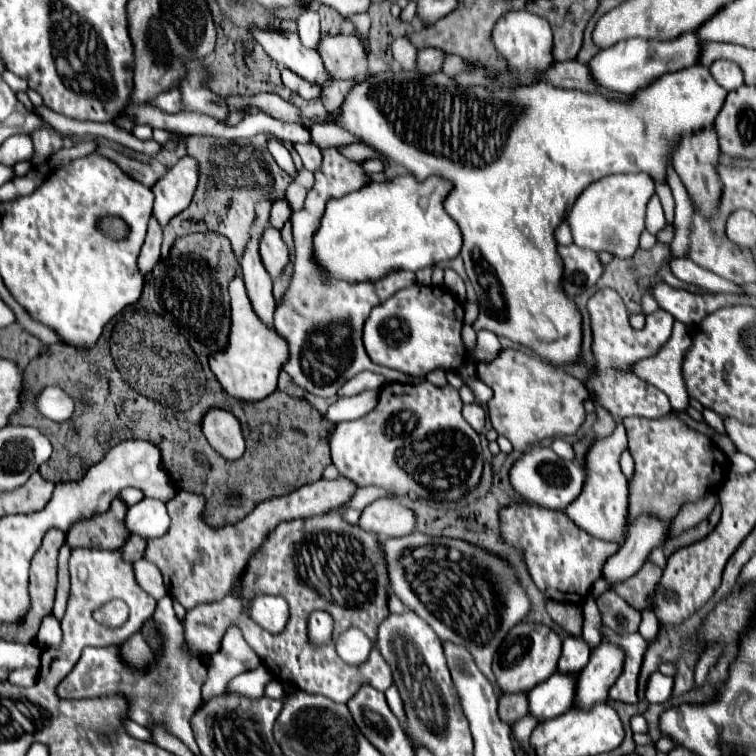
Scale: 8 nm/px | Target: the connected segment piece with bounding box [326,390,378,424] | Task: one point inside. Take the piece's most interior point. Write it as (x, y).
(344, 408)

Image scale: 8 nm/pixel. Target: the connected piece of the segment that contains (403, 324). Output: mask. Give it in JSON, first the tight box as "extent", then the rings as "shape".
{"extent":[364,284,468,376],"shape":[[[414,284],[374,306],[364,324],[364,346],[374,364],[382,364],[410,376],[426,376],[436,368],[456,372],[464,364],[464,358],[468,358],[462,342],[462,324],[464,306],[454,294],[440,286],[430,288]]]}

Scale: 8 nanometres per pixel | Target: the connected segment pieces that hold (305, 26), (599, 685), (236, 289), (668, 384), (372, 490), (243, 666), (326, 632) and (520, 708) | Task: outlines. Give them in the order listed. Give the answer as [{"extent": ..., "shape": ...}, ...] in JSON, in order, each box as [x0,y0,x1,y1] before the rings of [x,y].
[{"extent":[298,10,320,50],"shape":[[[306,10],[306,14],[302,14],[302,18],[298,18],[298,34],[300,40],[306,48],[316,50],[318,42],[320,42],[320,20],[318,20],[318,12],[316,10]]]},{"extent":[574,640,624,708],"shape":[[[602,640],[598,648],[592,650],[590,662],[578,674],[578,688],[574,704],[588,708],[600,704],[608,698],[610,686],[616,682],[624,666],[624,650],[618,644]]]},{"extent":[210,274,288,402],"shape":[[[240,274],[230,282],[230,298],[232,298],[232,330],[230,342],[226,350],[210,356],[210,368],[214,370],[220,386],[234,398],[256,402],[270,396],[278,386],[278,374],[286,364],[288,350],[286,340],[278,334],[278,330],[270,330],[262,320],[254,314],[250,306],[244,280]]]},{"extent":[634,321,690,412],"shape":[[[675,321],[669,340],[658,350],[658,354],[634,364],[634,374],[662,390],[672,404],[674,412],[686,412],[688,394],[682,380],[682,358],[690,348],[690,327]]]},{"extent":[346,486,386,510],"shape":[[[364,486],[364,488],[358,488],[356,496],[348,502],[346,508],[364,510],[366,504],[372,504],[374,500],[380,500],[380,498],[384,498],[384,496],[386,496],[386,492],[382,492],[380,488],[376,488],[376,486]]]},{"extent":[212,626,260,688],"shape":[[[236,626],[228,628],[222,640],[222,648],[212,656],[212,660],[214,664],[218,664],[218,668],[224,668],[224,688],[228,680],[232,680],[236,674],[242,674],[246,670],[254,670],[260,666],[258,654],[254,654],[254,650],[244,640],[240,628]]]},{"extent":[308,612,332,644],"shape":[[[312,612],[310,622],[308,622],[308,630],[310,630],[310,640],[316,644],[324,644],[330,640],[332,634],[332,618],[328,612]]]},{"extent":[498,692,528,724],"shape":[[[522,692],[522,694],[504,694],[502,700],[498,702],[498,714],[508,724],[514,724],[518,718],[528,714],[526,692]]]}]

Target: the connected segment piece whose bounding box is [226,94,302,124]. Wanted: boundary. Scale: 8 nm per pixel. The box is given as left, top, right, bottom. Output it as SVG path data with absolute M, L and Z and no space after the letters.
M258 94L252 98L232 96L232 98L226 98L226 104L228 104L228 108L256 108L256 110L268 112L270 116L274 116L278 120L296 122L296 124L300 124L300 116L302 116L300 108L284 102L278 94Z

